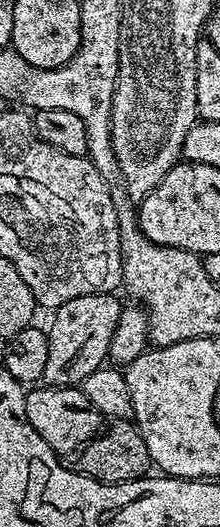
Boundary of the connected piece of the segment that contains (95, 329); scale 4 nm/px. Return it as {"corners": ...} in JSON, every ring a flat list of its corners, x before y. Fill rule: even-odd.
{"corners":[[116,293,75,296,52,311,53,323,47,326,49,347,44,377,48,385,80,387,81,381,91,376,91,372,106,365,111,336,115,333,115,324,119,324,119,312,123,305,122,299,117,297]]}

